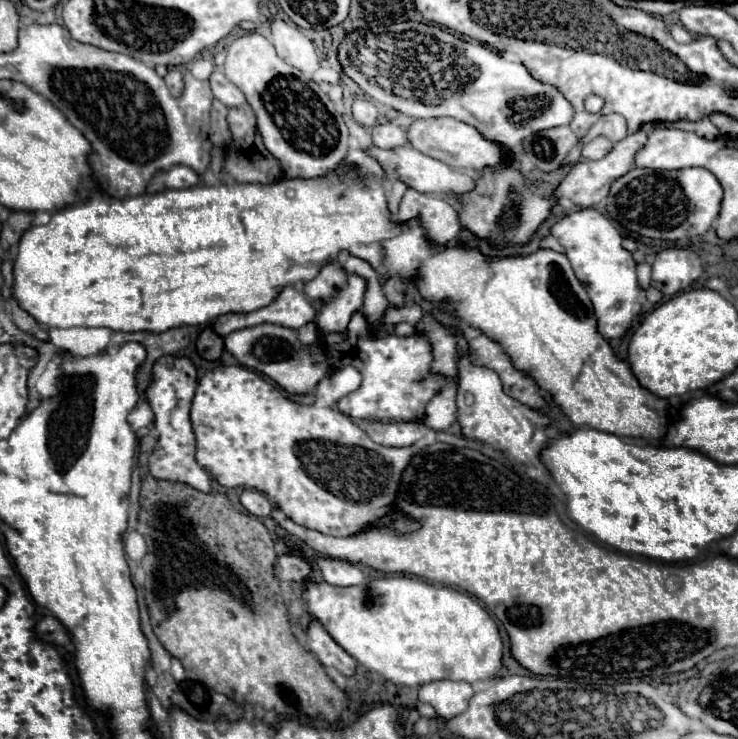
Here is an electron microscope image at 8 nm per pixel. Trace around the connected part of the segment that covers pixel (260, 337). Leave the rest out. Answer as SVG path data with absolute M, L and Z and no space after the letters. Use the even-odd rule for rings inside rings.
M255 325L249 329L233 331L225 337L225 349L245 367L255 369L271 377L277 385L281 385L289 393L313 393L315 385L329 373L329 367L325 365L325 357L321 353L311 355L309 349L305 349L297 333L293 329L281 327L281 325Z

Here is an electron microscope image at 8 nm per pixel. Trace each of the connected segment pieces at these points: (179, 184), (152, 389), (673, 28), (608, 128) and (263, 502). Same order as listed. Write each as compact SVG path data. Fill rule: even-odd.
M173 167L171 171L163 171L163 175L155 177L155 183L147 189L149 193L159 191L159 189L183 189L183 187L193 187L199 183L199 175L191 167Z
M163 355L151 369L151 385L147 387L147 401L155 415L155 429L159 433L157 445L149 457L149 471L155 479L191 485L199 491L211 491L211 477L195 461L195 435L189 421L191 399L197 387L197 369L189 357Z
M669 25L669 31L671 31L673 39L679 41L679 43L689 43L689 41L693 41L693 35L691 35L683 25Z
M611 113L611 115L601 115L599 121L587 131L585 137L579 139L579 143L589 143L591 139L599 137L599 135L605 135L609 141L619 141L627 135L627 123L621 115L617 113Z
M245 489L241 493L241 505L257 517L267 517L267 515L271 515L271 509L273 509L271 503L267 501L267 497L259 491L253 491L253 489Z

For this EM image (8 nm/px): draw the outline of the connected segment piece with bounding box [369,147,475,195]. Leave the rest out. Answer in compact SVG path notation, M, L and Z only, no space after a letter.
M371 147L369 153L375 159L379 159L379 163L383 163L387 179L401 179L403 183L407 183L411 189L415 189L419 193L455 193L455 195L463 195L463 193L469 193L469 191L475 189L475 179L471 175L459 173L459 171L451 169L449 165L415 151L413 147L399 147L395 151L383 151L379 147Z

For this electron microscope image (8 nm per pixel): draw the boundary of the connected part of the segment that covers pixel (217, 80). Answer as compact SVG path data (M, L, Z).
M221 69L213 71L213 75L209 77L211 83L211 91L215 95L215 99L219 99L223 105L227 107L237 107L245 103L245 95L223 75Z

